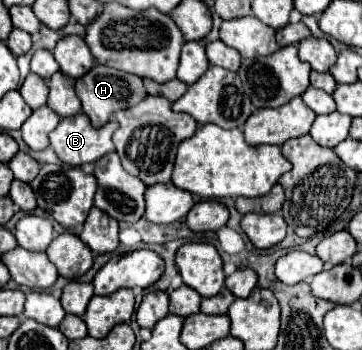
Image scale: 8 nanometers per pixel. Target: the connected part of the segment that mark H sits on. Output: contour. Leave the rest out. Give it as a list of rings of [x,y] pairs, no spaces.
[[[98,64],[92,72],[88,72],[86,76],[76,80],[76,94],[82,102],[84,114],[88,114],[92,126],[98,128],[98,126],[104,126],[110,120],[112,112],[138,104],[146,96],[146,90],[144,90],[142,78],[128,74],[128,72],[120,72],[120,70],[110,68],[110,66]]]

